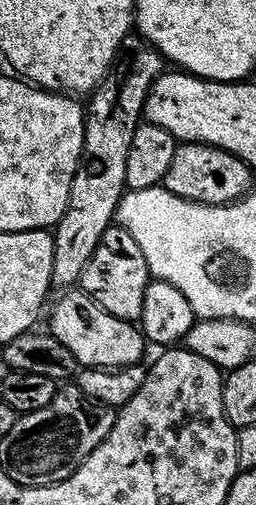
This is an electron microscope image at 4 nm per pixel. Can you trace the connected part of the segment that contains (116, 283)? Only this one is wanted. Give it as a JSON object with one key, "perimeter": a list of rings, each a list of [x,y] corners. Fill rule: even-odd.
{"perimeter":[[[111,228],[103,236],[99,248],[95,248],[87,268],[81,273],[79,286],[96,300],[99,308],[103,308],[111,316],[137,324],[143,316],[145,293],[150,281],[151,273],[143,247],[125,230]]]}

